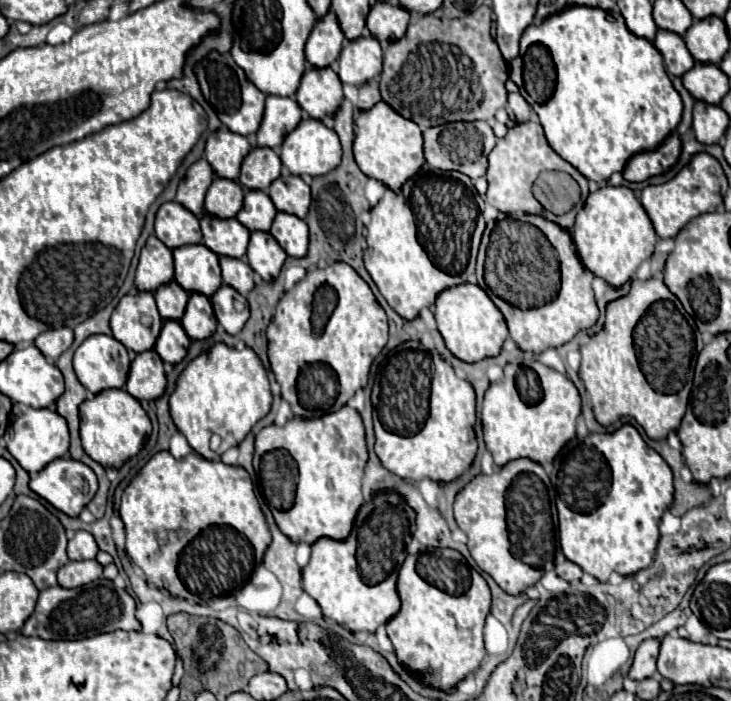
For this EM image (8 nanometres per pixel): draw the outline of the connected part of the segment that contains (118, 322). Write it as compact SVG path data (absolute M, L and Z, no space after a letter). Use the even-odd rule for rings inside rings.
M132 288L114 308L110 328L116 340L120 340L132 352L144 352L154 348L162 330L162 318L158 314L154 294ZM142 316L150 316L152 324L142 324Z

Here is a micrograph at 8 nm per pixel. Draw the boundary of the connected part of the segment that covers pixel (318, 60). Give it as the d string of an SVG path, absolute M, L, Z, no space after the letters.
M328 12L324 18L316 20L314 30L308 36L306 42L308 62L318 68L330 66L338 58L342 50L342 42L344 42L344 34L342 28L338 26L338 18L334 16L334 12Z

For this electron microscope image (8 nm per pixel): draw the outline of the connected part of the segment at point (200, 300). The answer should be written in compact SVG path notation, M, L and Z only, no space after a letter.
M192 294L186 304L186 312L180 322L186 330L186 334L192 340L206 338L216 330L216 318L214 310L210 306L210 300L204 294Z

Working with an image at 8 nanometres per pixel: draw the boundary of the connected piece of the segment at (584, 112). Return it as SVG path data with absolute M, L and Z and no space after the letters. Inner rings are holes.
M566 6L558 14L550 14L550 18L544 18L538 24L530 24L522 34L519 56L509 63L509 78L519 87L525 100L530 100L530 106L538 114L546 132L548 144L564 160L576 166L588 180L596 180L598 184L606 182L612 172L622 172L632 154L660 146L662 140L678 126L682 116L682 98L674 90L666 74L662 54L658 54L654 42L630 34L624 18L610 12L612 10L598 10L592 6ZM526 52L532 52L528 62L528 80L534 86L534 96L527 93L526 74L523 82ZM546 52L552 60L552 66L548 68L542 66Z

